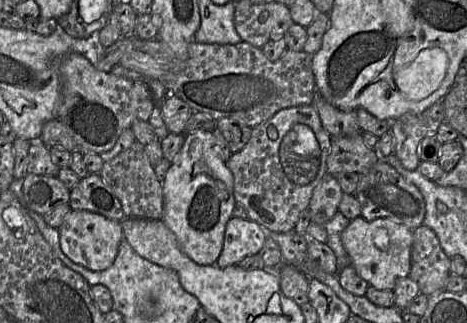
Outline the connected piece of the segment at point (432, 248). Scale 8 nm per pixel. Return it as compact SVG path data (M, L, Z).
M421 225L412 232L411 268L408 278L418 284L421 294L431 296L444 290L451 259L443 251L432 229Z

